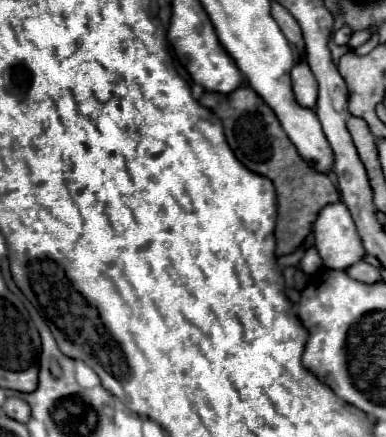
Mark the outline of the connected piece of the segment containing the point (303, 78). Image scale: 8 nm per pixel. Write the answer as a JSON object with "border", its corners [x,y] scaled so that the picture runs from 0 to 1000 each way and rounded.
{"border":[[[775,142],[754,160],[754,192],[769,233],[785,247],[811,247],[811,197],[816,197],[816,229],[821,229],[821,188],[806,169],[806,156],[790,142]]]}

